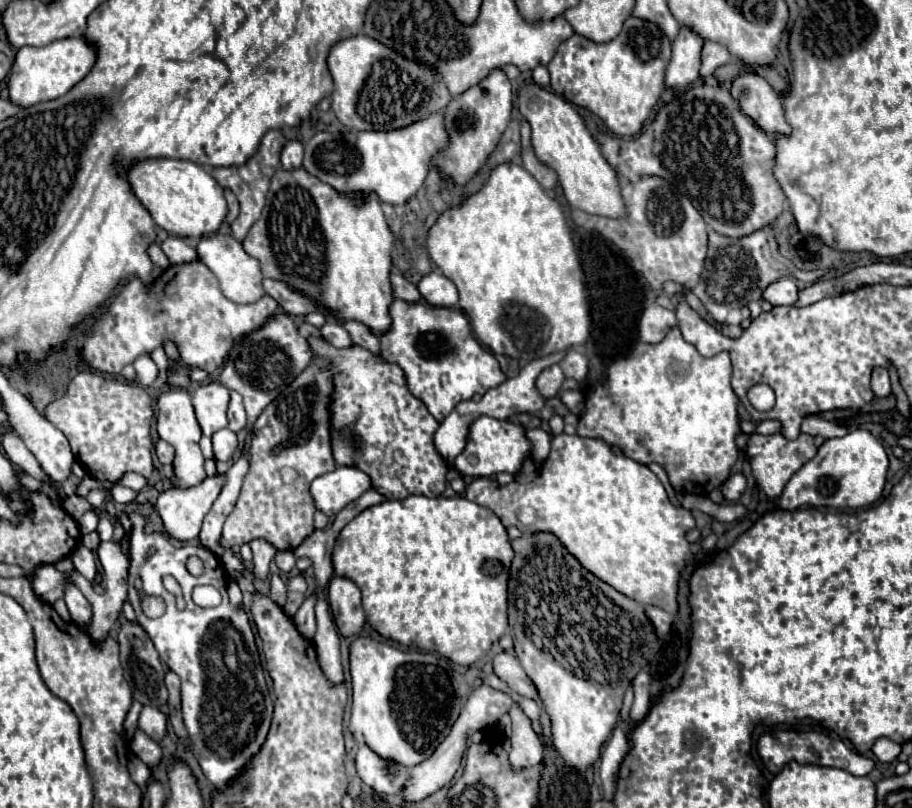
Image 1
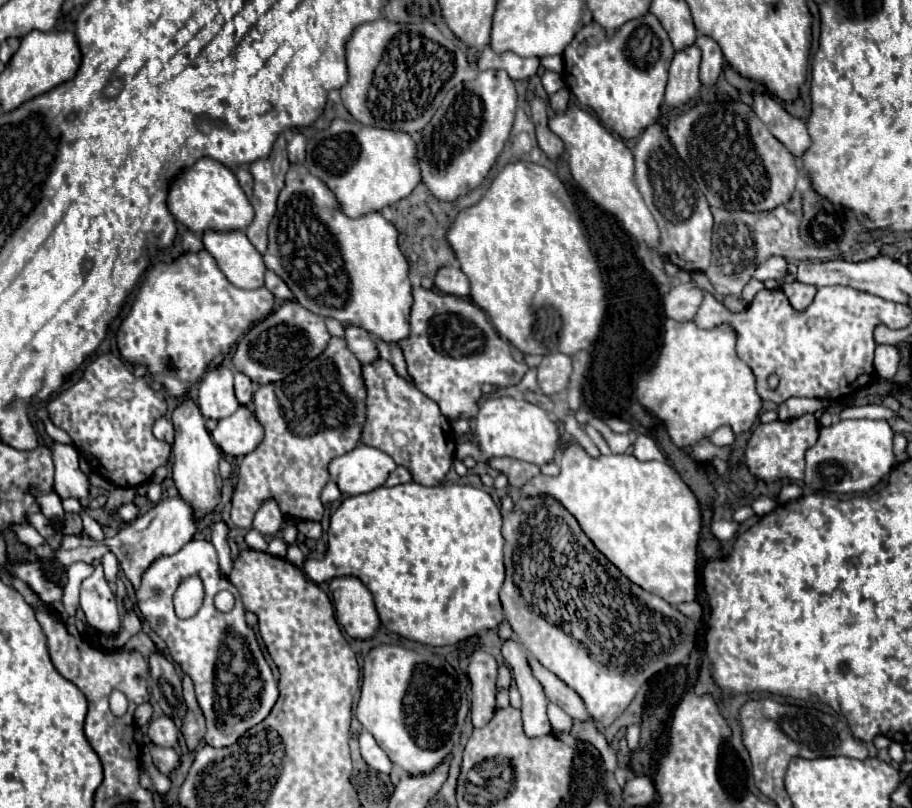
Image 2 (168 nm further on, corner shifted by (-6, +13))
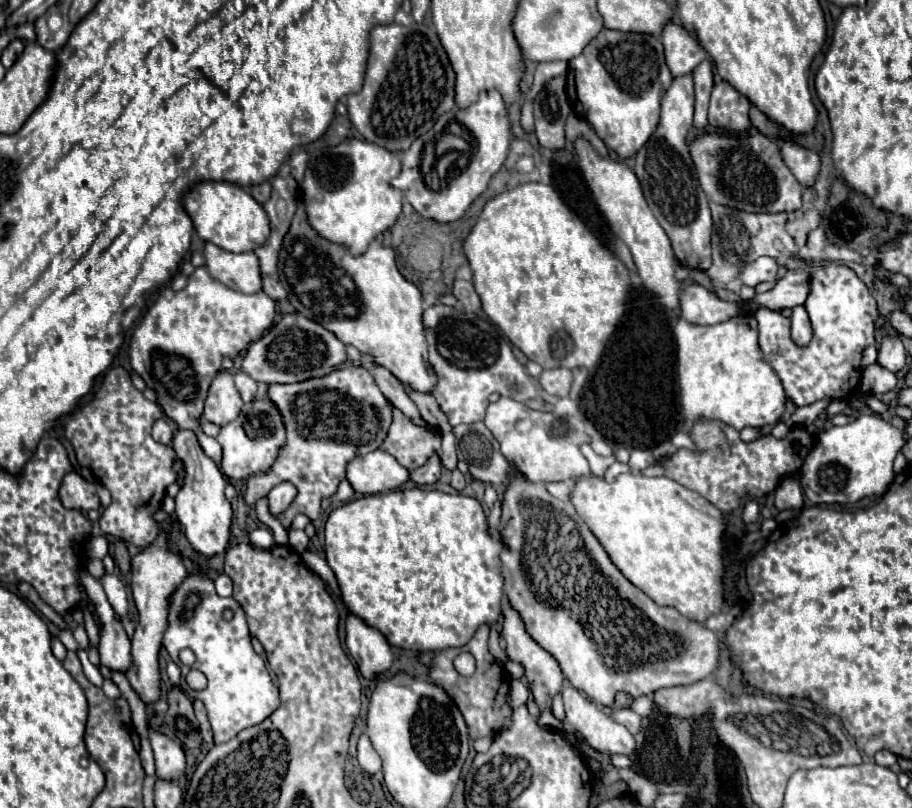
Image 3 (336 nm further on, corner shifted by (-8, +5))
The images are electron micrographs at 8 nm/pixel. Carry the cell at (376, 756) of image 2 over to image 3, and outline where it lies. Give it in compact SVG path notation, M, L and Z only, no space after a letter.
M363 734L363 736L359 738L357 750L359 750L359 756L357 756L357 758L359 758L359 764L361 764L361 768L363 768L365 772L369 772L369 774L381 772L381 758L379 758L379 754L375 752L375 748L371 746L367 734Z

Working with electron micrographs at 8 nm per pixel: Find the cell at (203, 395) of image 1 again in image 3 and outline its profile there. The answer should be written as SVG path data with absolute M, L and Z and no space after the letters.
M219 372L211 382L211 388L205 400L203 418L217 426L225 426L239 416L241 406L243 402L239 400L239 392L233 384L233 376L229 372Z

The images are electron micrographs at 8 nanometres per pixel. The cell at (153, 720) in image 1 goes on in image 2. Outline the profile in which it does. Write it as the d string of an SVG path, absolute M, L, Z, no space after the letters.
M161 716L153 722L149 722L147 736L149 736L149 740L153 740L153 744L161 744L161 748L175 748L179 742L177 726L173 724L173 720L169 716Z

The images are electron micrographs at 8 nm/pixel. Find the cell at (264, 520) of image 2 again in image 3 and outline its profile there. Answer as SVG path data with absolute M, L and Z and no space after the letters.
M283 482L283 484L275 486L269 492L269 496L267 496L267 500L269 500L269 514L273 518L277 518L279 514L283 514L289 508L289 504L293 502L293 498L295 498L295 486L293 484Z

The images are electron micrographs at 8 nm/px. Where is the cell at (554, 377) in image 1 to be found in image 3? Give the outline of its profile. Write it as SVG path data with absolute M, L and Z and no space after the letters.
M553 368L543 370L539 376L539 382L547 394L553 396L569 396L569 388L573 382L573 374L569 368Z

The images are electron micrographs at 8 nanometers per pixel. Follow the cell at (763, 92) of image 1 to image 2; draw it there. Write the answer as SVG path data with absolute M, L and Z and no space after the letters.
M757 92L753 96L753 110L769 128L769 132L789 148L793 156L803 156L811 144L811 136L807 132L807 124L799 118L793 118L783 110L783 106L771 98L769 94Z

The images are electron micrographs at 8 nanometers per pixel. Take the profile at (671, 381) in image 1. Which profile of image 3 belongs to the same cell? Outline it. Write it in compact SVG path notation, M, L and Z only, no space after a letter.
M753 314L735 316L727 322L715 326L693 326L685 320L677 320L673 328L677 340L677 380L679 380L679 400L683 408L683 432L691 434L691 428L699 420L719 420L735 430L743 428L763 428L777 424L785 410L785 390L781 380L775 376L773 368L763 360L757 346L757 322Z

